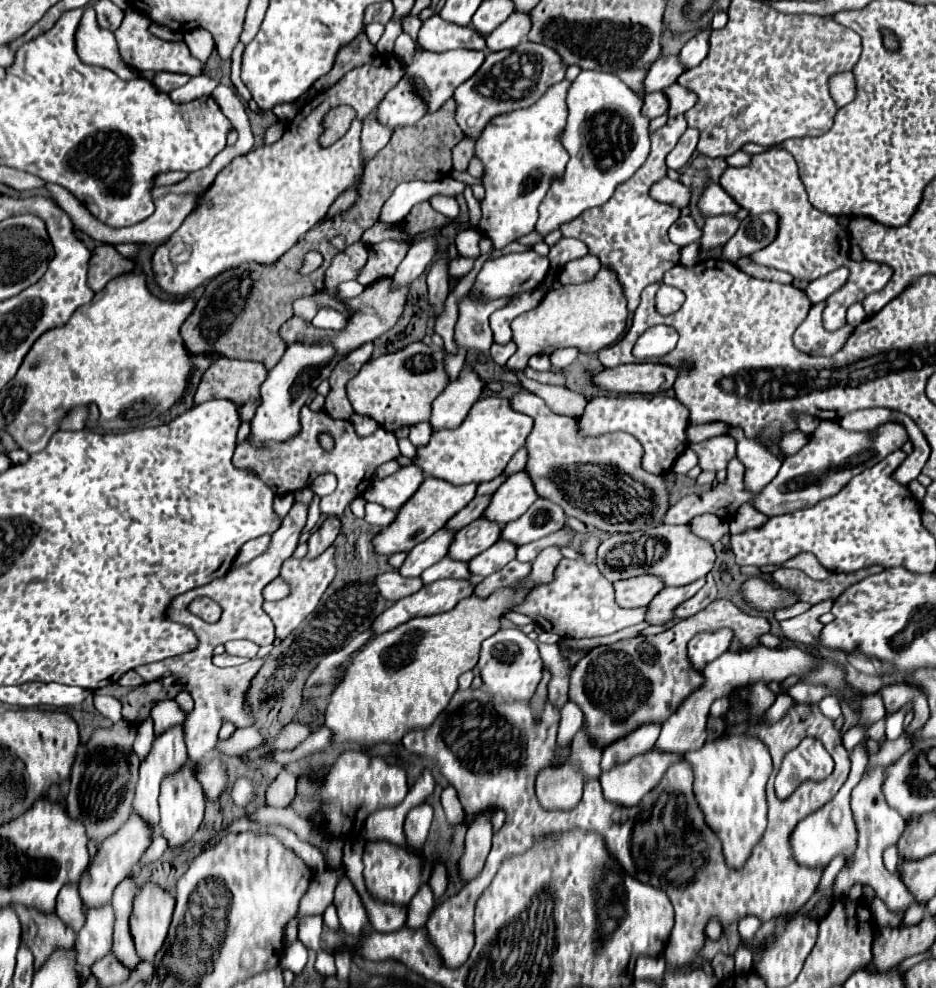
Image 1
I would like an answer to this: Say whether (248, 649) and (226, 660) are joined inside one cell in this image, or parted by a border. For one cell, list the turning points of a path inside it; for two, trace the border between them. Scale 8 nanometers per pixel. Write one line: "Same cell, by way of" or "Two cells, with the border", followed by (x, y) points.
Two cells, with the border (226, 652), (229, 655), (242, 657), (243, 659), (248, 660)

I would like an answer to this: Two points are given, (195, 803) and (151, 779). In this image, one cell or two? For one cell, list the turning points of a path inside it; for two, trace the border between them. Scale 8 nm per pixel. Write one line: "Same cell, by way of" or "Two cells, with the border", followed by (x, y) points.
Two cells, with the border (159, 805), (158, 798), (160, 797), (162, 782), (189, 765)

